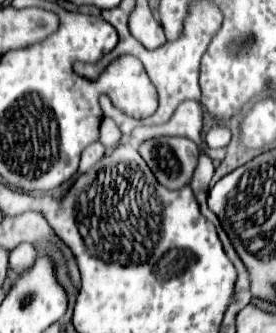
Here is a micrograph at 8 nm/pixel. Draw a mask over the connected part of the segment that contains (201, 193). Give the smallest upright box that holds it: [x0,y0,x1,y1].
[189,153,241,263]

